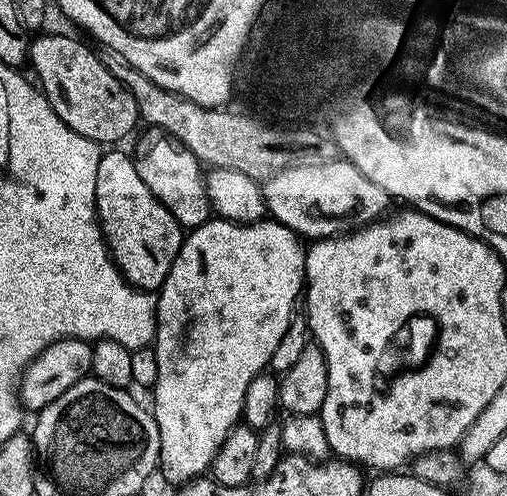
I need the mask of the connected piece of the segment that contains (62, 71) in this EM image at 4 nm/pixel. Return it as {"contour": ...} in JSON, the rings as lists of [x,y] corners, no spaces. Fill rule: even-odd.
{"contour":[[[44,33],[30,40],[28,64],[37,72],[36,84],[51,103],[55,115],[59,115],[71,131],[102,146],[121,143],[117,141],[139,125],[137,104],[129,88],[119,83],[119,79],[103,67],[100,56],[92,53],[83,42],[61,33]]]}

